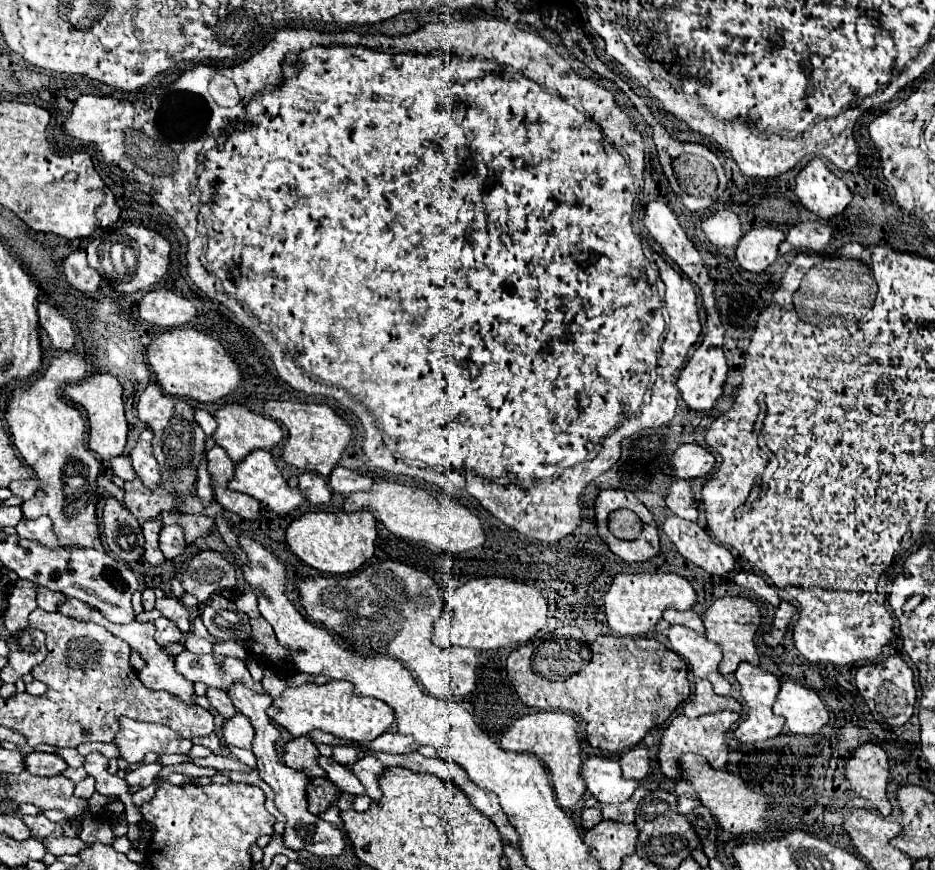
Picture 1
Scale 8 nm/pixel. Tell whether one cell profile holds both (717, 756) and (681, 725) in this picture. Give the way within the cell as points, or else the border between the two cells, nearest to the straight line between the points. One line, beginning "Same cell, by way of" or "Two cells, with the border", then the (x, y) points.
Same cell, by way of (715, 752)

